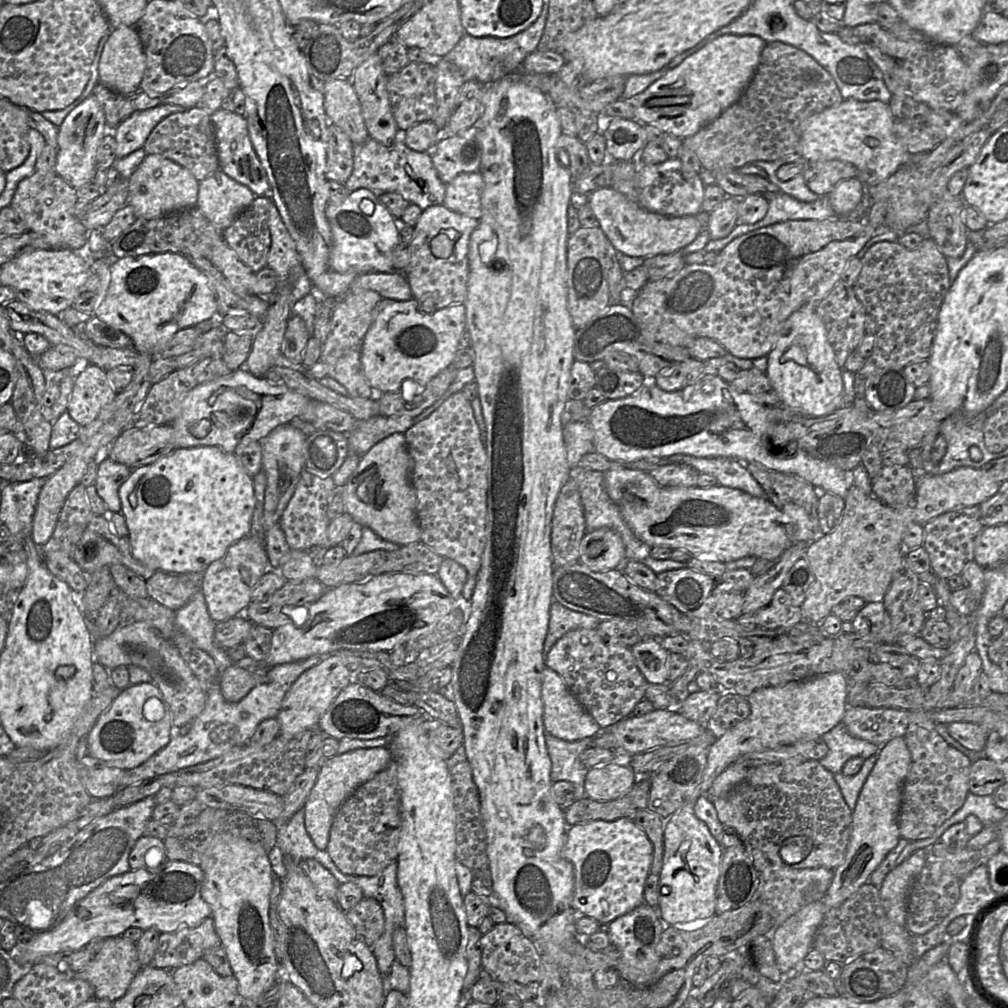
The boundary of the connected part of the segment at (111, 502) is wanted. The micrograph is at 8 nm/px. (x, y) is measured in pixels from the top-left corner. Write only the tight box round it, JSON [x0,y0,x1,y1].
[95,455,132,512]

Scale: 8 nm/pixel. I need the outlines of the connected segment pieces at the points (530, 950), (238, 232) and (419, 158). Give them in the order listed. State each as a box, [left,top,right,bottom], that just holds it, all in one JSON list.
[[480,922,544,986],[223,195,272,272],[344,131,446,210]]

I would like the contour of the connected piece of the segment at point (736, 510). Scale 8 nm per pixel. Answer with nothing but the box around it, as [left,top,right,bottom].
[604,467,820,563]

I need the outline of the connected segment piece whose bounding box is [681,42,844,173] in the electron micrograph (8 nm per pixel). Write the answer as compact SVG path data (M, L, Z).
M772 42L763 49L756 72L741 98L696 134L681 139L682 146L693 151L701 166L711 173L738 170L759 160L775 161L799 154L803 123L812 115L837 106L843 100L833 77L813 57L788 44Z

